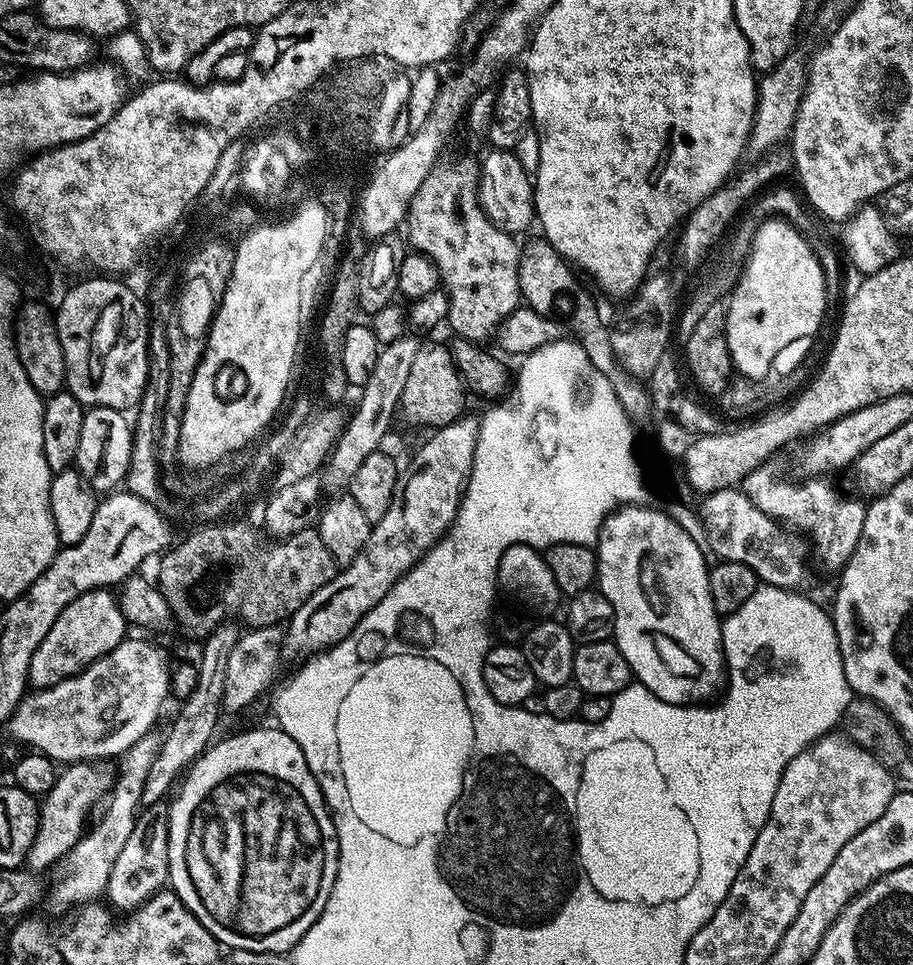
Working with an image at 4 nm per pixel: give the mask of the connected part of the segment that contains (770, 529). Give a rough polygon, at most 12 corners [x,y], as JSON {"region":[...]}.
{"region":[[739,487],[698,505],[711,555],[803,589],[804,548]]}

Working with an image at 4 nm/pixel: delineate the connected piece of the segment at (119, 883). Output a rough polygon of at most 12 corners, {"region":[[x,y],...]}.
{"region":[[168,811],[137,819],[114,858],[106,900],[136,911],[168,884]]}

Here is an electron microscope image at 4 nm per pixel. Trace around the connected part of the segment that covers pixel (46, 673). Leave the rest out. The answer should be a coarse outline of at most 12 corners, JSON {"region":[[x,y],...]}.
{"region":[[108,590],[58,614],[30,658],[28,683],[52,688],[124,641]]}

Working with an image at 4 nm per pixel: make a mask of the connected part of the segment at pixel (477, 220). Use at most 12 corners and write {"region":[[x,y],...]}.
{"region":[[437,163],[409,203],[448,319],[484,342],[522,304],[517,237],[480,205],[478,164]]}

